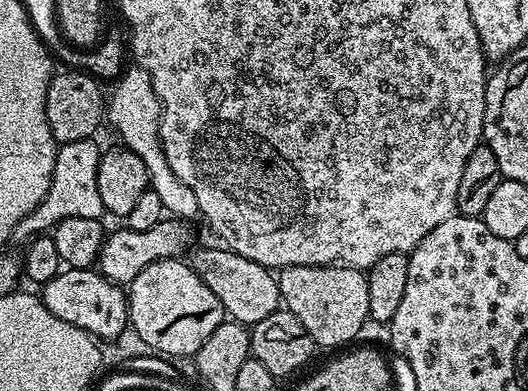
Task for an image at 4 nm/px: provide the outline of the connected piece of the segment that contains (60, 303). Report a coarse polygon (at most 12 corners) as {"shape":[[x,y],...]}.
{"shape":[[66,269],[41,302],[97,340],[129,326],[129,299],[96,269]]}

